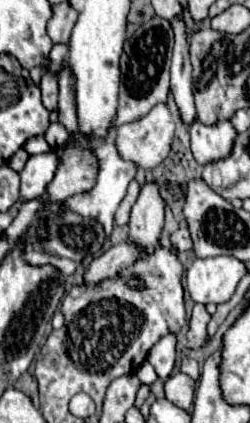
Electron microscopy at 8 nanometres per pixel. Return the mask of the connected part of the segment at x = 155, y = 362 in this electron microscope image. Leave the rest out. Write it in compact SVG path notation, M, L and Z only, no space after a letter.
M174 335L162 337L148 353L148 361L156 369L160 379L166 379L172 373L174 357L176 357L176 337Z

